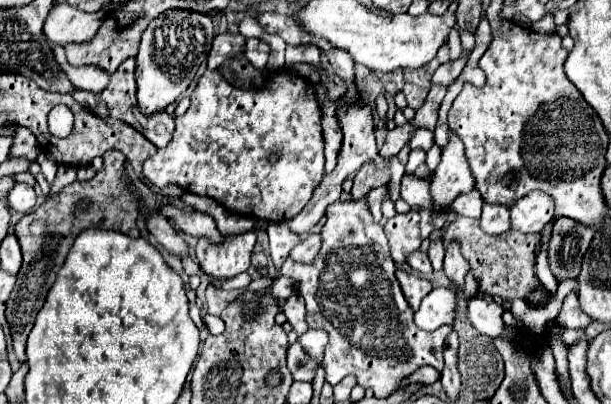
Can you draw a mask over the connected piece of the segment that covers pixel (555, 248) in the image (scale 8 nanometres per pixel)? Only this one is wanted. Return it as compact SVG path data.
M565 217L555 221L547 249L547 259L557 283L565 279L577 279L581 271L583 255L591 239L593 239L593 231L579 221L571 221Z

